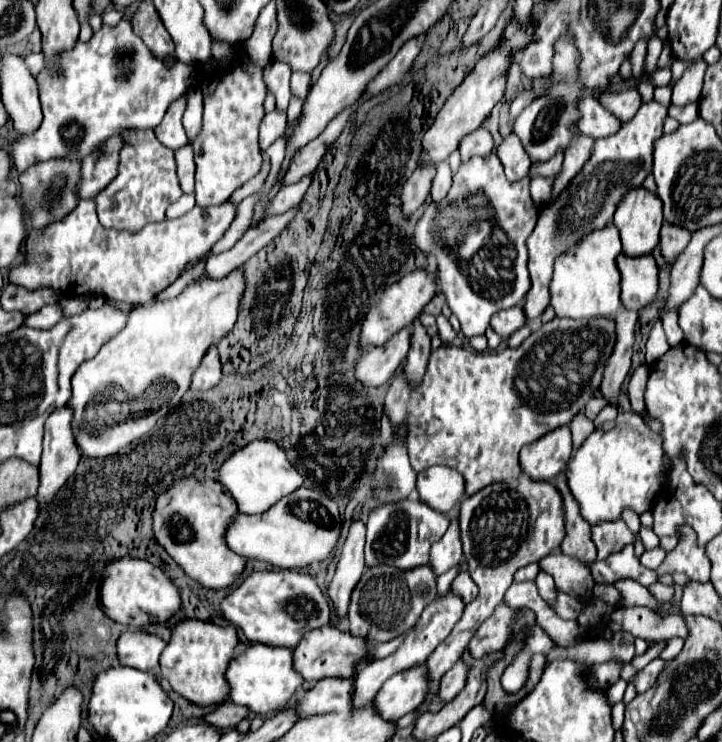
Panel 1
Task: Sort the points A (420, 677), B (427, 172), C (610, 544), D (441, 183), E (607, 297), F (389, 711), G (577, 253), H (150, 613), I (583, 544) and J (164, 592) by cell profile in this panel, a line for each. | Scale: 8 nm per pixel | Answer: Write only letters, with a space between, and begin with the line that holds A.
A F
B
C
D
E G
H J
I

